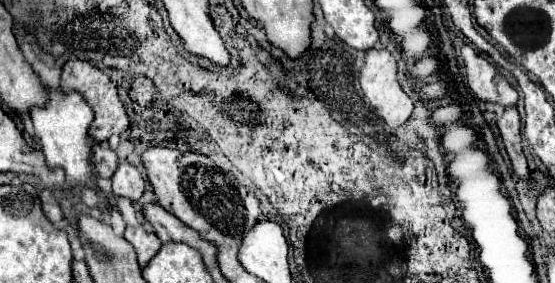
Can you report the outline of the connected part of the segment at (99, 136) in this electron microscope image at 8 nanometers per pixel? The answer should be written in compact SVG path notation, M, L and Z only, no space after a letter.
M71 60L69 64L71 64L71 74L73 74L73 90L81 92L81 96L89 102L89 106L95 112L95 118L89 126L89 136L95 142L103 142L111 134L125 132L129 128L129 118L127 118L127 112L123 108L123 102L117 96L117 88L115 88L115 84L111 84L109 76L103 70L95 68L95 66L91 66L89 62L83 62L83 60Z

